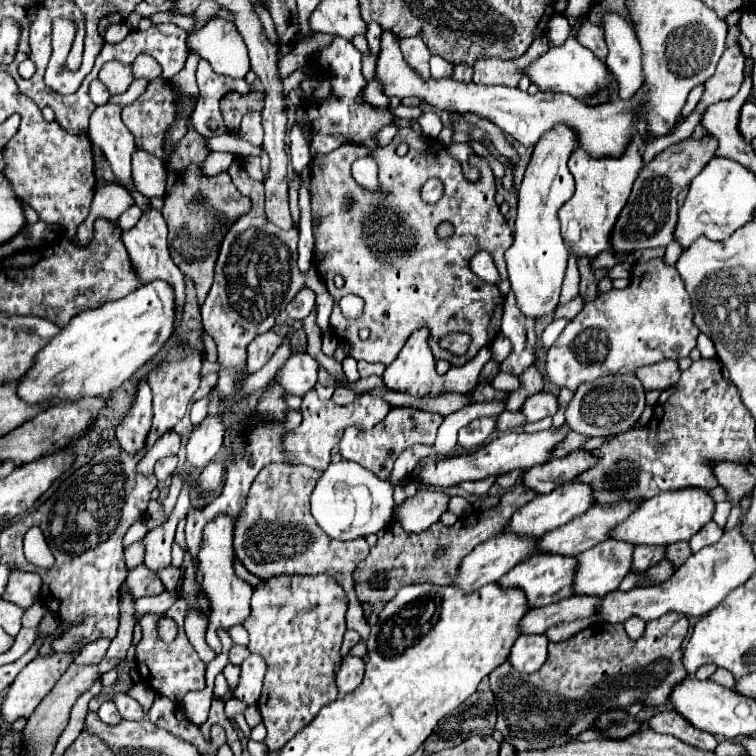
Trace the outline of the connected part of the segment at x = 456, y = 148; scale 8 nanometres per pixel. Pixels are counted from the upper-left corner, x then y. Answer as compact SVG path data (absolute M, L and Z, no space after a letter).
M455 142L449 144L447 150L449 150L449 154L453 154L453 156L455 156L459 162L463 162L463 164L465 164L467 158L473 154L473 150L471 150L467 144L455 144Z

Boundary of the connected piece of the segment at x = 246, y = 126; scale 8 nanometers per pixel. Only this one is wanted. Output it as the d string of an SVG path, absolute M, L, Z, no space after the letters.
M251 112L251 114L243 116L239 136L243 140L249 140L255 146L261 146L261 142L263 142L263 126L261 126L261 114L259 112Z

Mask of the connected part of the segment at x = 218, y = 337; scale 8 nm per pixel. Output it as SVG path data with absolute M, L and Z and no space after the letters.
M235 156L227 172L237 190L251 200L251 210L239 216L237 222L233 222L233 226L225 234L215 262L215 282L201 308L203 328L213 336L217 344L217 364L219 364L217 390L221 398L227 402L233 400L233 394L239 390L237 386L241 384L241 380L247 378L245 372L249 342L261 332L267 332L275 326L277 316L297 296L299 290L309 288L315 292L317 326L321 328L323 334L329 334L329 316L335 304L335 298L327 292L317 272L305 274L297 268L297 240L299 240L297 230L285 232L265 218L263 184L247 176L243 160L245 160L243 156Z

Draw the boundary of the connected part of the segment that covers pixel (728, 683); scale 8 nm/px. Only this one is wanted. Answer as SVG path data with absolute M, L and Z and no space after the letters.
M718 668L710 680L732 689L735 686L735 679L731 672L724 668Z

